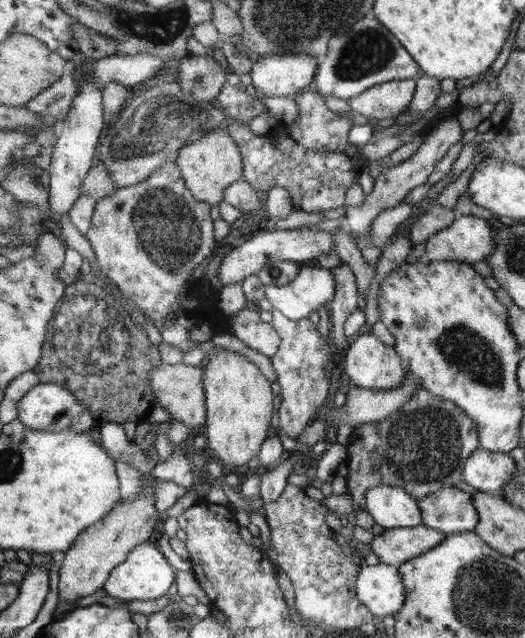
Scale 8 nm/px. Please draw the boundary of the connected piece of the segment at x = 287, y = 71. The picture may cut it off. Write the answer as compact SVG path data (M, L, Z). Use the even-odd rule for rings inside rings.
M268 54L256 58L251 67L252 84L266 96L294 97L302 90L313 87L320 57L312 54Z

